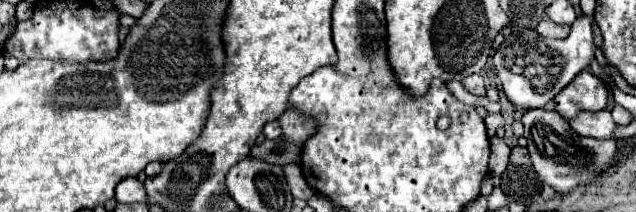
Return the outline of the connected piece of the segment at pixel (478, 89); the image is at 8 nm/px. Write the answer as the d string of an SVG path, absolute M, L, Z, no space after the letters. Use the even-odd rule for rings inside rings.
M478 73L468 75L468 77L462 81L462 85L464 85L470 93L474 93L474 95L484 95L484 93L486 93L484 79L482 79L482 75L478 75Z

